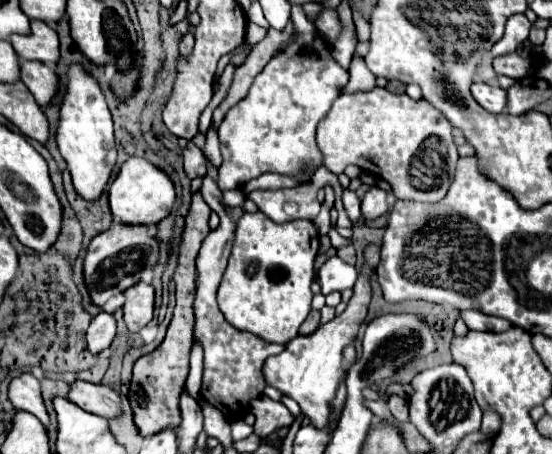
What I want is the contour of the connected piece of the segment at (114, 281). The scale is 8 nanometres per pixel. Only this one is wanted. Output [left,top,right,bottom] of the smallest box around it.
[83,223,159,307]

